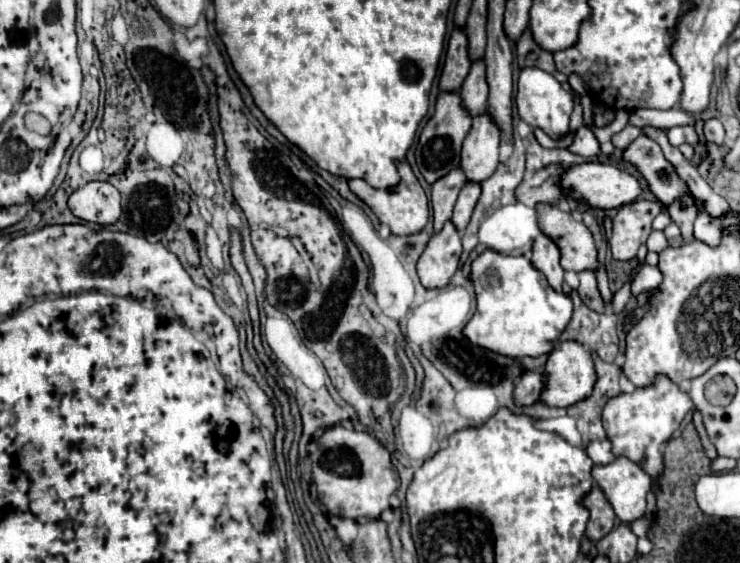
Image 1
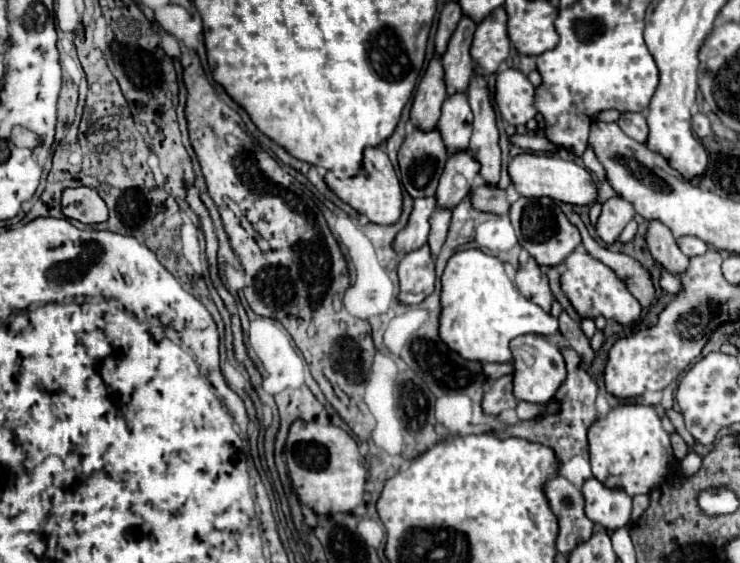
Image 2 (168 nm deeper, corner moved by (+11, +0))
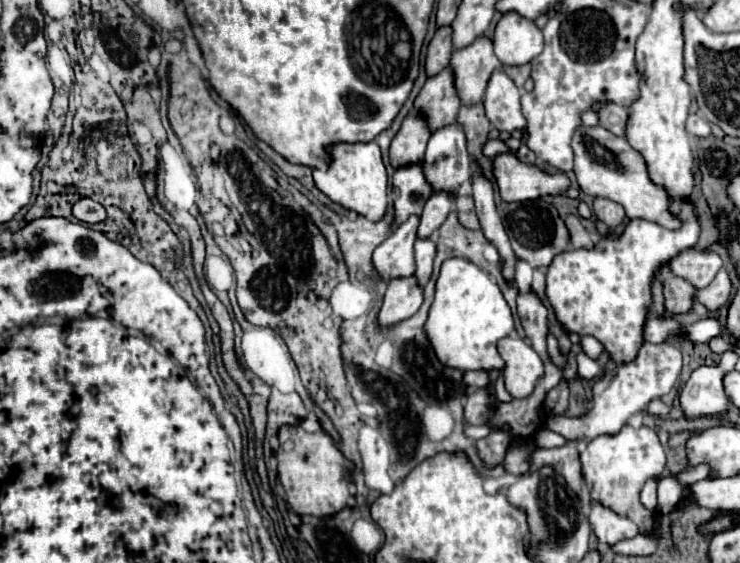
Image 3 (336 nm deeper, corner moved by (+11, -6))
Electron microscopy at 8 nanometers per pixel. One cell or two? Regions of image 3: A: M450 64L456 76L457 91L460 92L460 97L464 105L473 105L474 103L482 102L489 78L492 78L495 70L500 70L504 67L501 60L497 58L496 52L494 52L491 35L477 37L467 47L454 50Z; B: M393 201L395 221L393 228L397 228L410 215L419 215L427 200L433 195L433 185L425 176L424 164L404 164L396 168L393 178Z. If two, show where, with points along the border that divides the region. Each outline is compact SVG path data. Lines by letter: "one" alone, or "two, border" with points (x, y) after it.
A: one
B: one

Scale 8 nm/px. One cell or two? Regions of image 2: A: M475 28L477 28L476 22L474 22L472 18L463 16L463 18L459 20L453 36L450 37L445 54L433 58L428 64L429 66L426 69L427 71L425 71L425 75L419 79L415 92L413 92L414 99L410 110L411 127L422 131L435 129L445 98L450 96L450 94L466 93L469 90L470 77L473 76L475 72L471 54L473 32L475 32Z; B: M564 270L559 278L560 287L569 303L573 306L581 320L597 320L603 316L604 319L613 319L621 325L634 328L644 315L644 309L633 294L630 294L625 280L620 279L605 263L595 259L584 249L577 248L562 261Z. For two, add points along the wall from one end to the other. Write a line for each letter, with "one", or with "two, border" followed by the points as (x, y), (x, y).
A: two, border (439, 57), (440, 64), (443, 67), (443, 81), (446, 86), (447, 96)
B: one

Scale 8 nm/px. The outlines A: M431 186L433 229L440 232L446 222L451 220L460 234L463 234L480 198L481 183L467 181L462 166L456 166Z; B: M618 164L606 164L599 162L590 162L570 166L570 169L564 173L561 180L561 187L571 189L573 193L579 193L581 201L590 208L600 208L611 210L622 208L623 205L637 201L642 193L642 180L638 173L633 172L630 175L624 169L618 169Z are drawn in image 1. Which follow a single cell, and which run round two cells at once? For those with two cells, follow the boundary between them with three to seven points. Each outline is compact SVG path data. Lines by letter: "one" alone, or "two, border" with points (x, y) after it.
A: two, border (467, 181), (459, 190), (452, 209), (451, 219)
B: one

